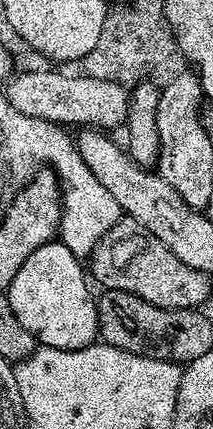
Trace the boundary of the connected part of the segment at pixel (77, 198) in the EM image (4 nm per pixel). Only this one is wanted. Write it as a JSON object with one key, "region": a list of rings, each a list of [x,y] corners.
{"region":[[[64,129],[53,134],[53,138],[49,138],[49,142],[45,142],[45,146],[41,148],[45,150],[45,162],[48,158],[57,158],[57,164],[52,169],[62,184],[59,241],[71,248],[76,258],[88,259],[104,234],[122,218],[119,204],[115,204],[115,196],[111,196],[111,192],[107,192],[107,188],[103,188],[103,184],[99,184],[99,180],[91,176],[91,168],[83,164],[74,139],[70,135],[68,138]]]}

